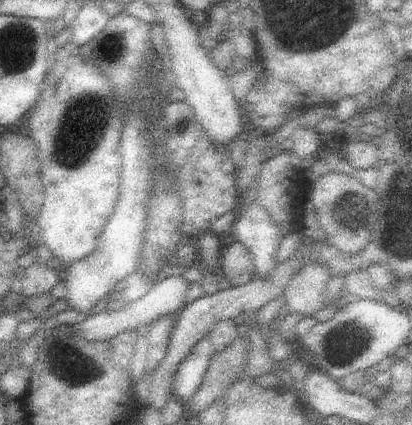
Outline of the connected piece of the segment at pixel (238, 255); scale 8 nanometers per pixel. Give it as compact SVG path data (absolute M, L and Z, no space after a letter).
M237 240L222 250L220 268L233 287L247 284L255 276L253 256L245 245Z

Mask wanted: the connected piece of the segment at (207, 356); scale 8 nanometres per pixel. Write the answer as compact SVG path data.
M207 333L185 356L185 360L177 367L172 386L172 396L182 404L193 398L199 388L209 362L213 356L209 334Z

